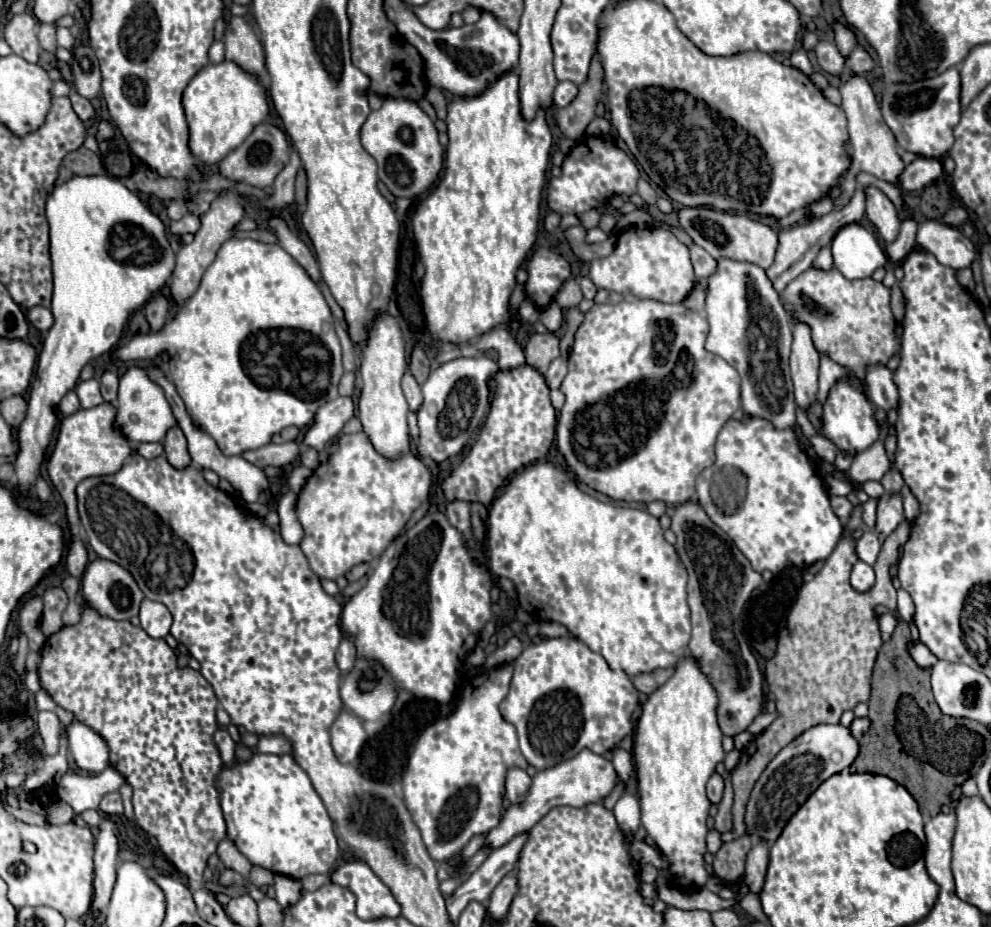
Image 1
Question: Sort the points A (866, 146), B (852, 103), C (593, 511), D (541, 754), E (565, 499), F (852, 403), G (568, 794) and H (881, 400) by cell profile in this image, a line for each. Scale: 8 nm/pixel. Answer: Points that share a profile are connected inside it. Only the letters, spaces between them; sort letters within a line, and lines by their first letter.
A B
C E
D
F
G
H

